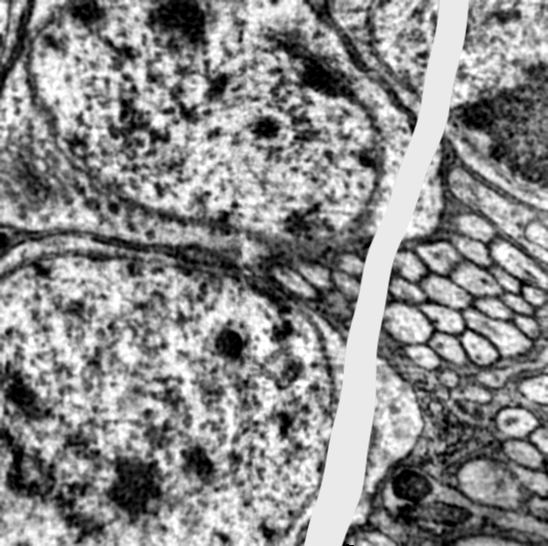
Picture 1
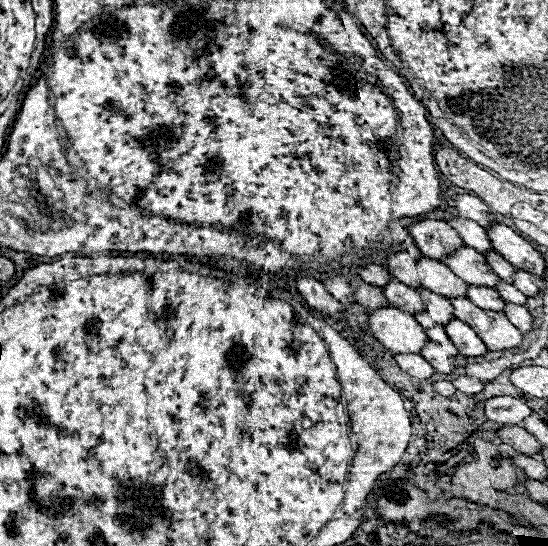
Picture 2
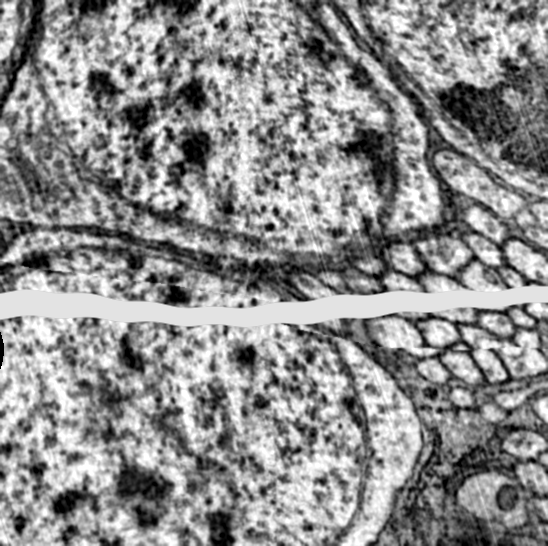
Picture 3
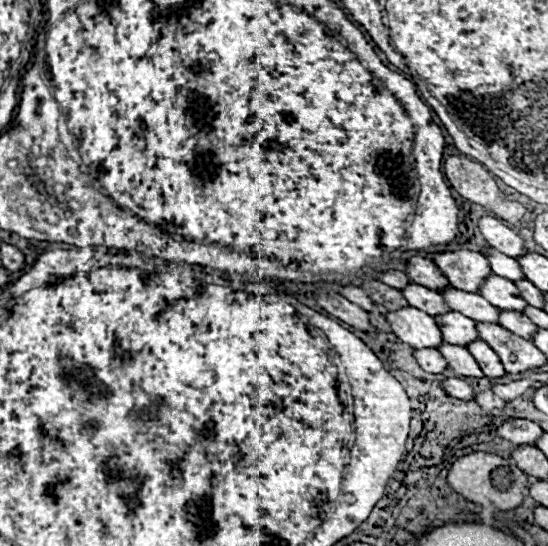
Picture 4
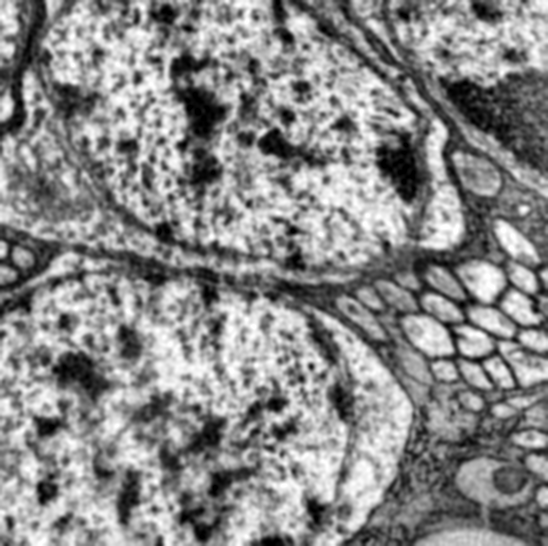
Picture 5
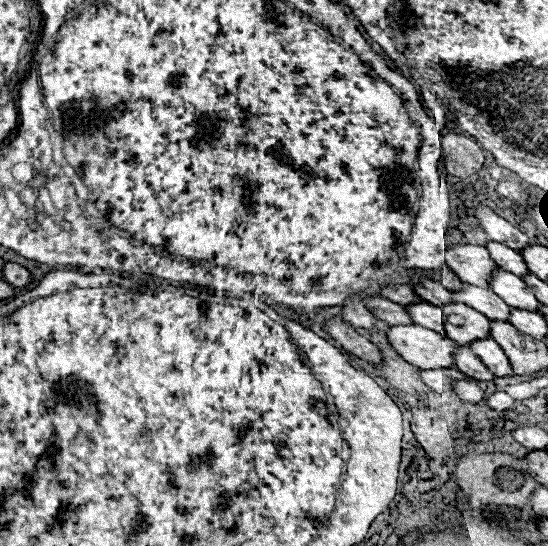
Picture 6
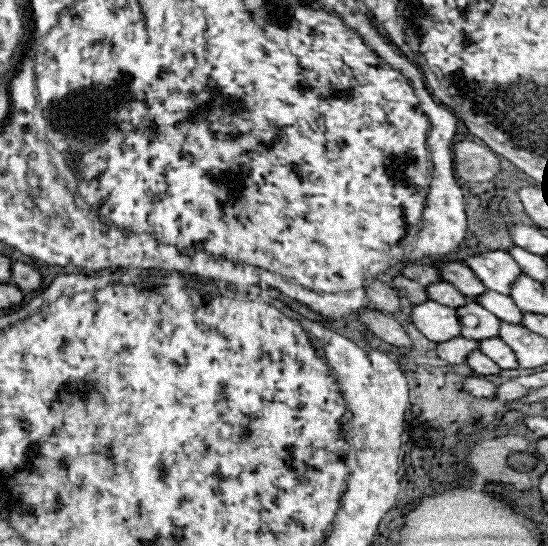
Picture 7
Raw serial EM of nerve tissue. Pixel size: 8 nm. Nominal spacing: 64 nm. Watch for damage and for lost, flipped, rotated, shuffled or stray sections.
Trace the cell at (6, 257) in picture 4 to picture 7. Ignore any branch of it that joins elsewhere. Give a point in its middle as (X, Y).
(25, 277)

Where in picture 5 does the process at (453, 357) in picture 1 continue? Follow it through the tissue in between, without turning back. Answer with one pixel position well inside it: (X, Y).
(471, 371)

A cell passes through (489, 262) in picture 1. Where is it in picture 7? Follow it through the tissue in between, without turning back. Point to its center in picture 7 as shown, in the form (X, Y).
(536, 268)

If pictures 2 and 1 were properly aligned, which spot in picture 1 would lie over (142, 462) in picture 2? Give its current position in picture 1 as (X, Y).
(135, 444)

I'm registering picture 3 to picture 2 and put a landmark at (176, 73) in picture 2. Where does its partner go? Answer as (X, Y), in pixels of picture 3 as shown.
(162, 37)

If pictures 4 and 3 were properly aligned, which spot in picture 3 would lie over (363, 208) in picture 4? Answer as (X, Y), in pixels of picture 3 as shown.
(346, 195)

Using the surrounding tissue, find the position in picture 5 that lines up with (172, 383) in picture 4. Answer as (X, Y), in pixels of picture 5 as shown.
(180, 383)

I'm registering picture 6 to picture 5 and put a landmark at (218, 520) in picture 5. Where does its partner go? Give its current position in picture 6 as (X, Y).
(220, 540)

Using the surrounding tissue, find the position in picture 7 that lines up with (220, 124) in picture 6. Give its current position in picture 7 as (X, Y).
(210, 114)

